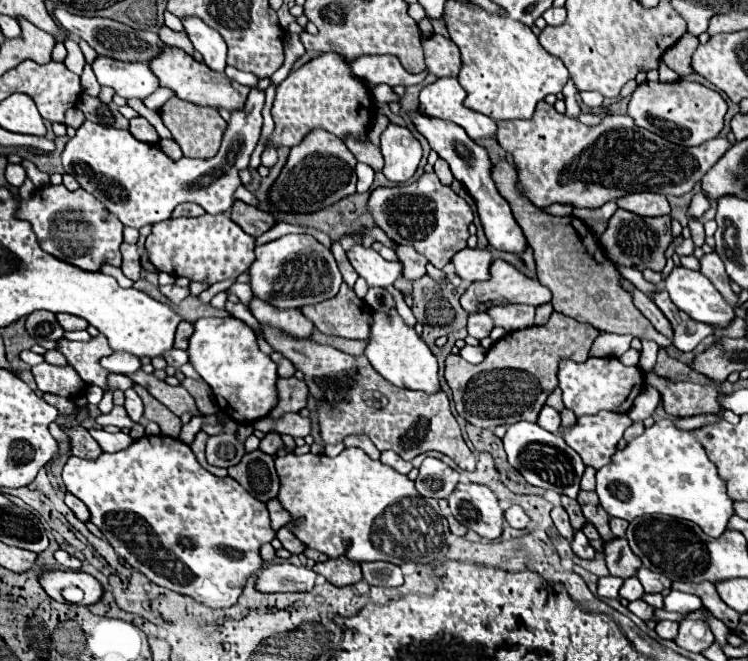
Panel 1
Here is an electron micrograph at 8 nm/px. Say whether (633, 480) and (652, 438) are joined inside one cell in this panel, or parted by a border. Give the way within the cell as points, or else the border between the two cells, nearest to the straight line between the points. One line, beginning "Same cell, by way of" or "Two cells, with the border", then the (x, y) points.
Same cell, by way of (632, 480)

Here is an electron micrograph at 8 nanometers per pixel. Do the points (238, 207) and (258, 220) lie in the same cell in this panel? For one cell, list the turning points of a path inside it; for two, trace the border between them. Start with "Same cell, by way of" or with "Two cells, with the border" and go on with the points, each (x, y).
Same cell, by way of (248, 215)

